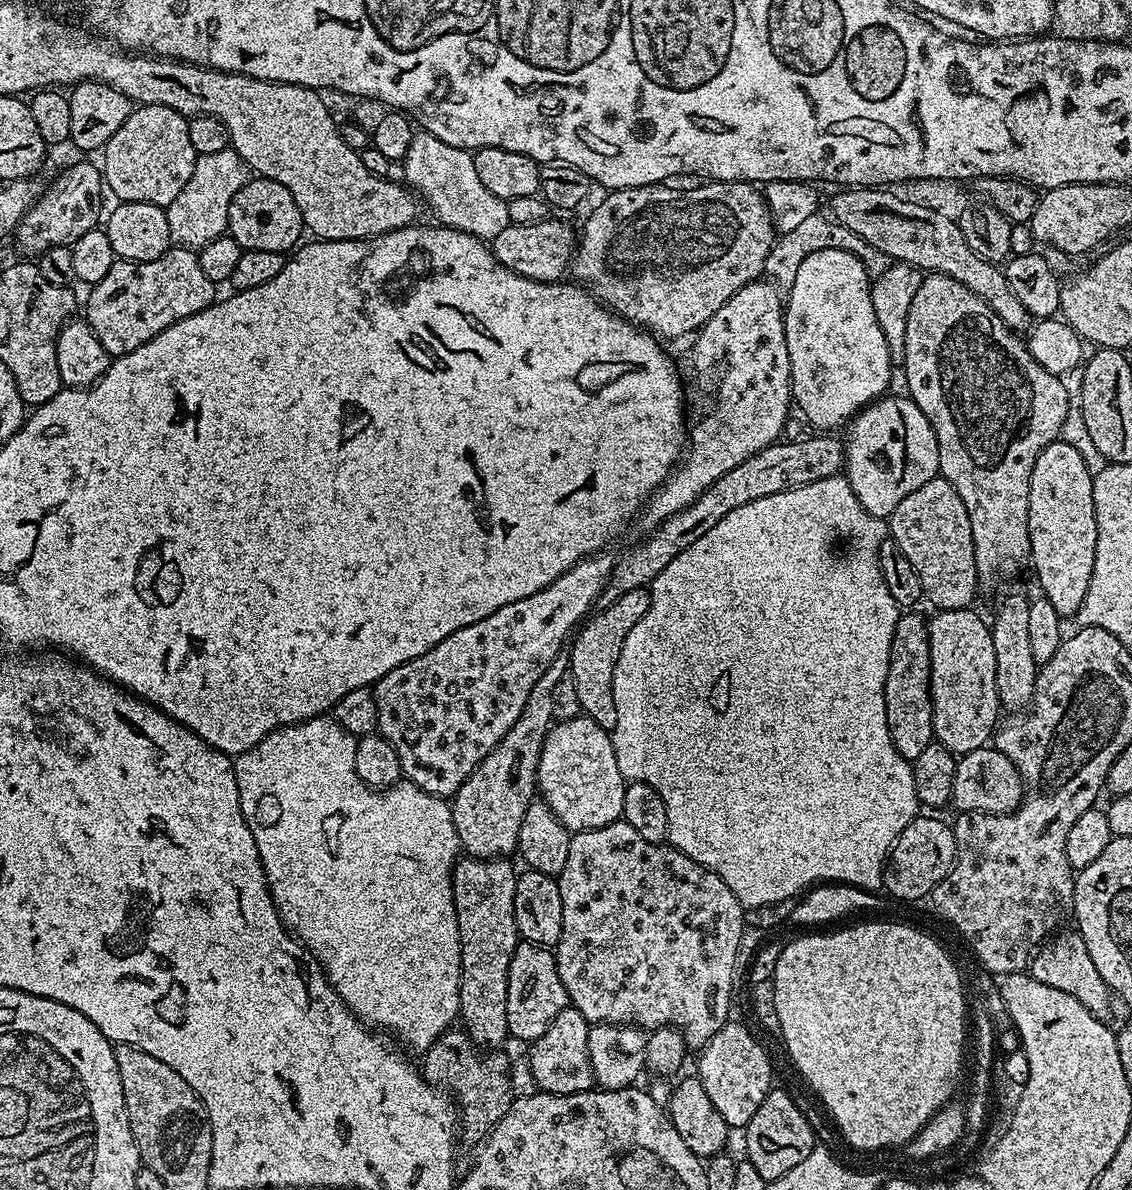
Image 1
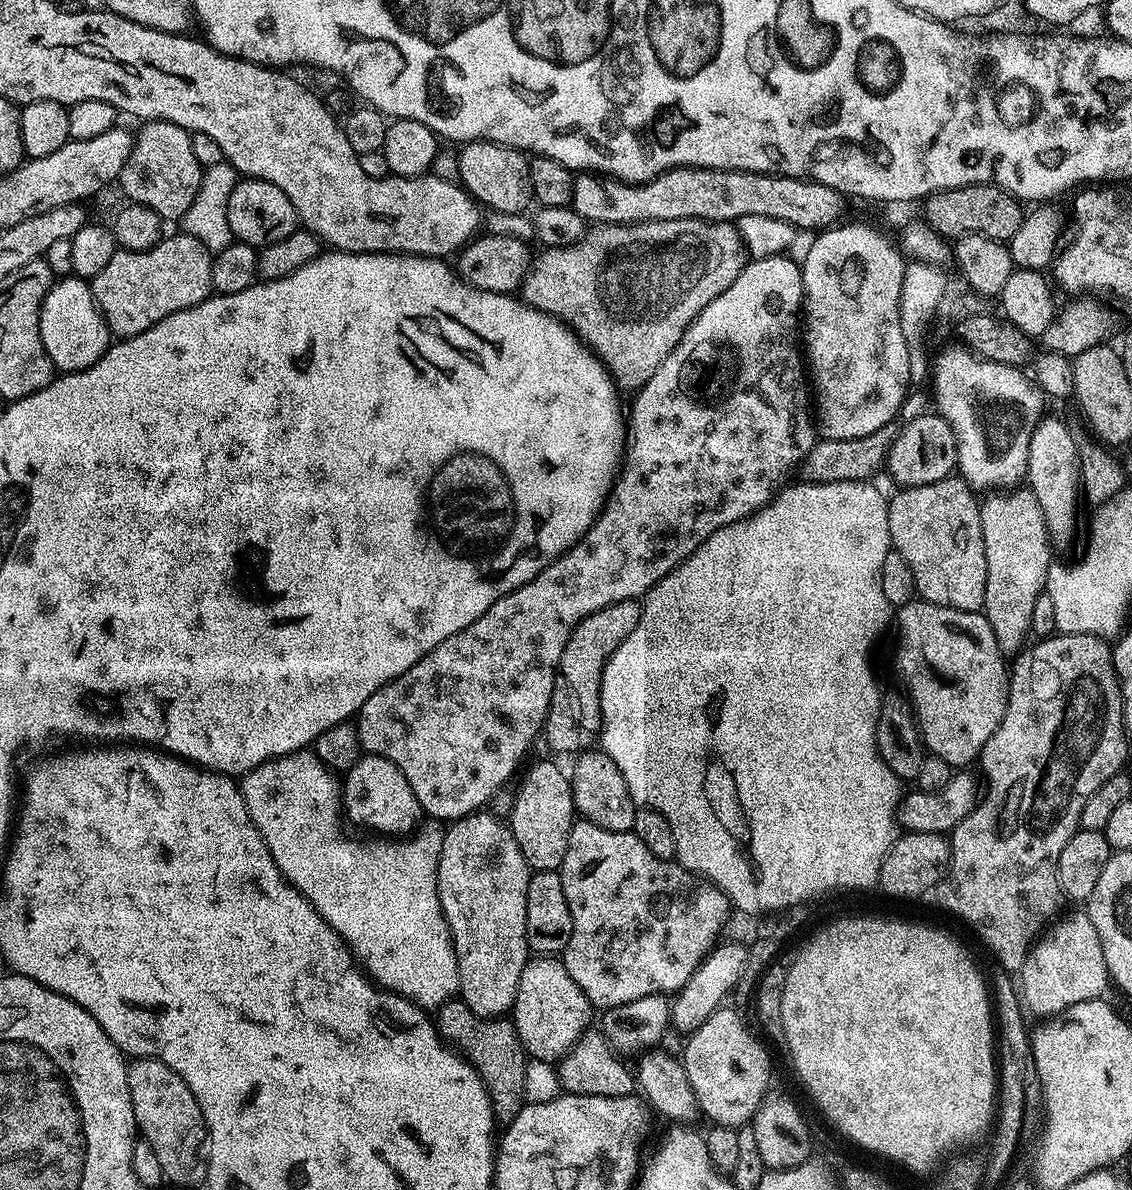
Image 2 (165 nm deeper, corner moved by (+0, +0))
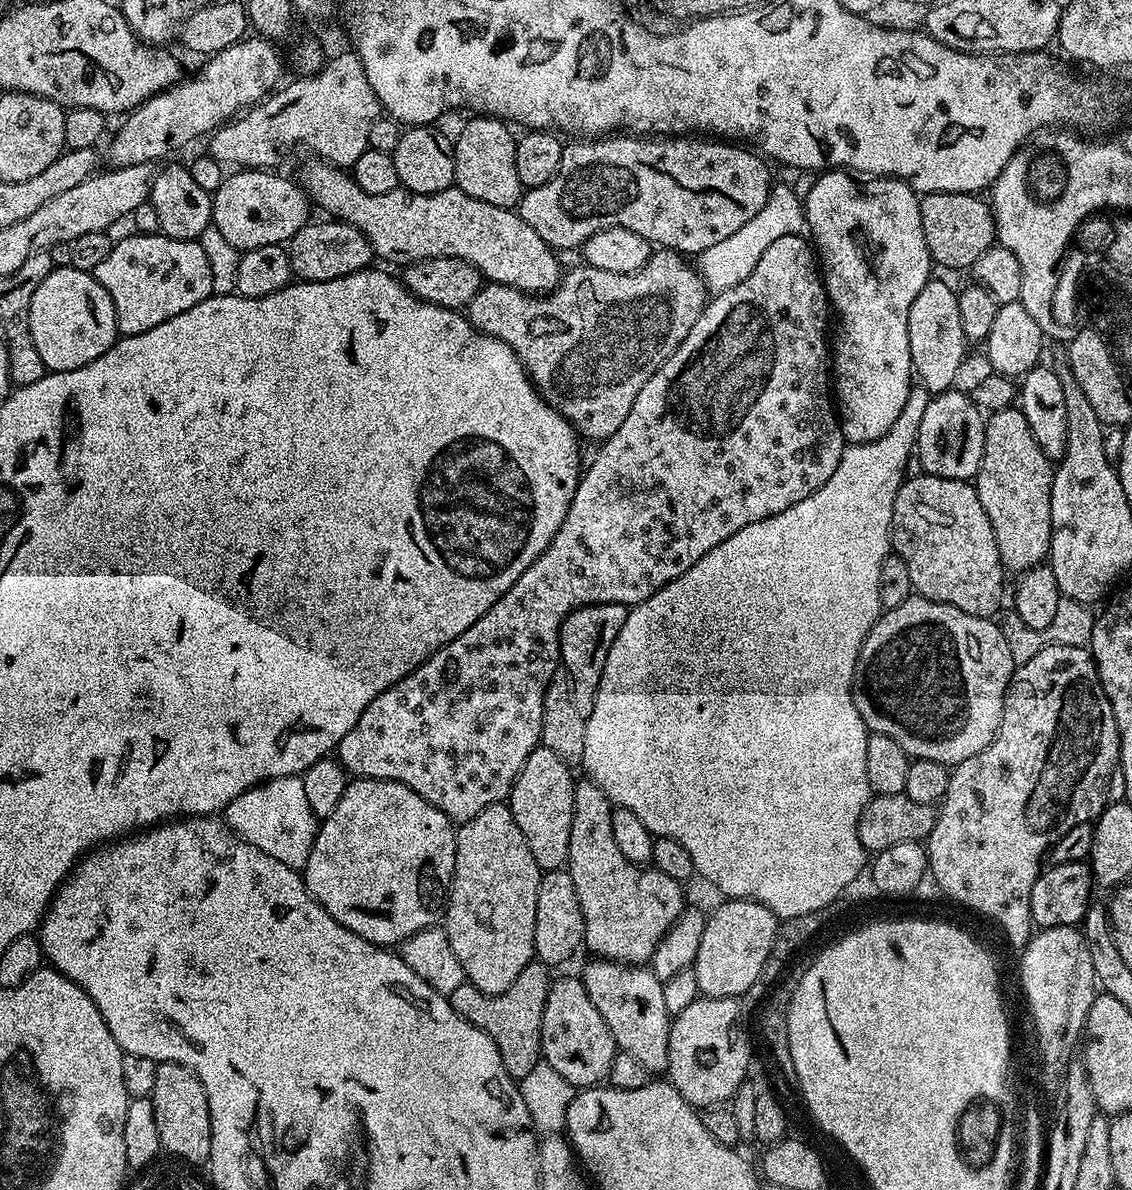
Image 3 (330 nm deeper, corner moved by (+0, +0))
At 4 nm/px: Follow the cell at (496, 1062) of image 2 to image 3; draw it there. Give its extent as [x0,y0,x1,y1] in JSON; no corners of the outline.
[447,962,553,1082]

